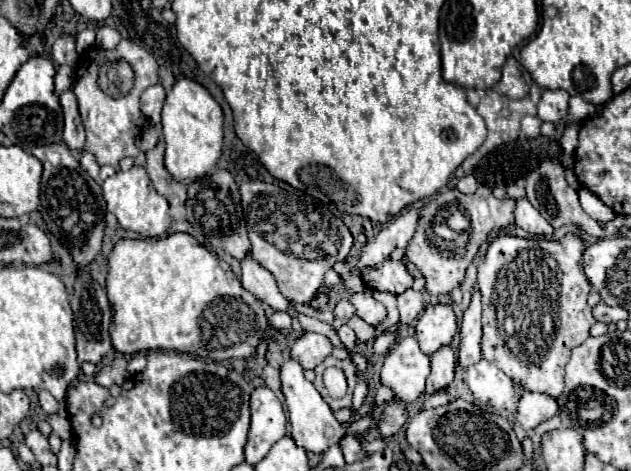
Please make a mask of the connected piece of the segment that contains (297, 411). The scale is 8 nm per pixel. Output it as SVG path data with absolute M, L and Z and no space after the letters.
M286 360L280 368L280 380L282 380L282 392L286 396L286 404L288 404L288 412L290 412L292 438L294 438L296 446L300 446L300 448L304 448L306 452L312 452L312 454L324 454L330 446L338 444L348 434L348 428L356 420L350 420L348 424L340 424L334 418L330 406L322 400L322 396L314 388L314 384L304 378L302 366L298 362Z

